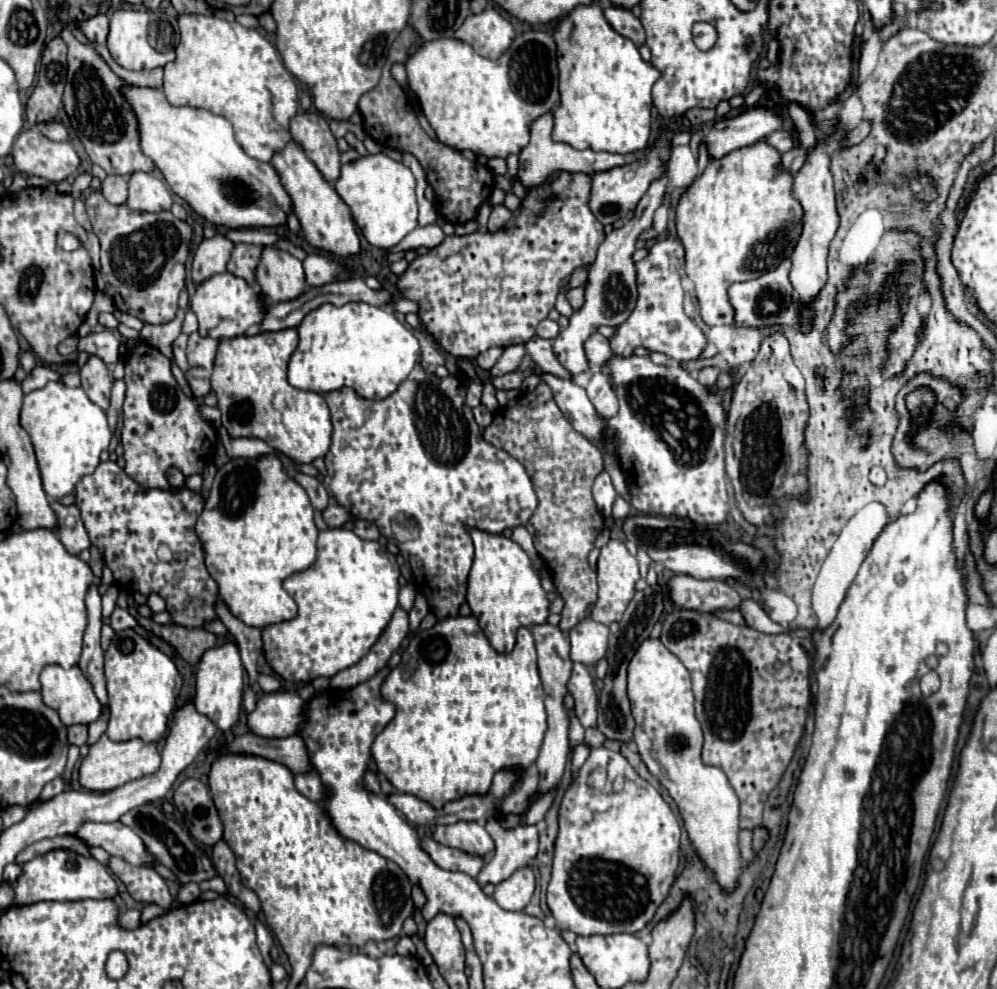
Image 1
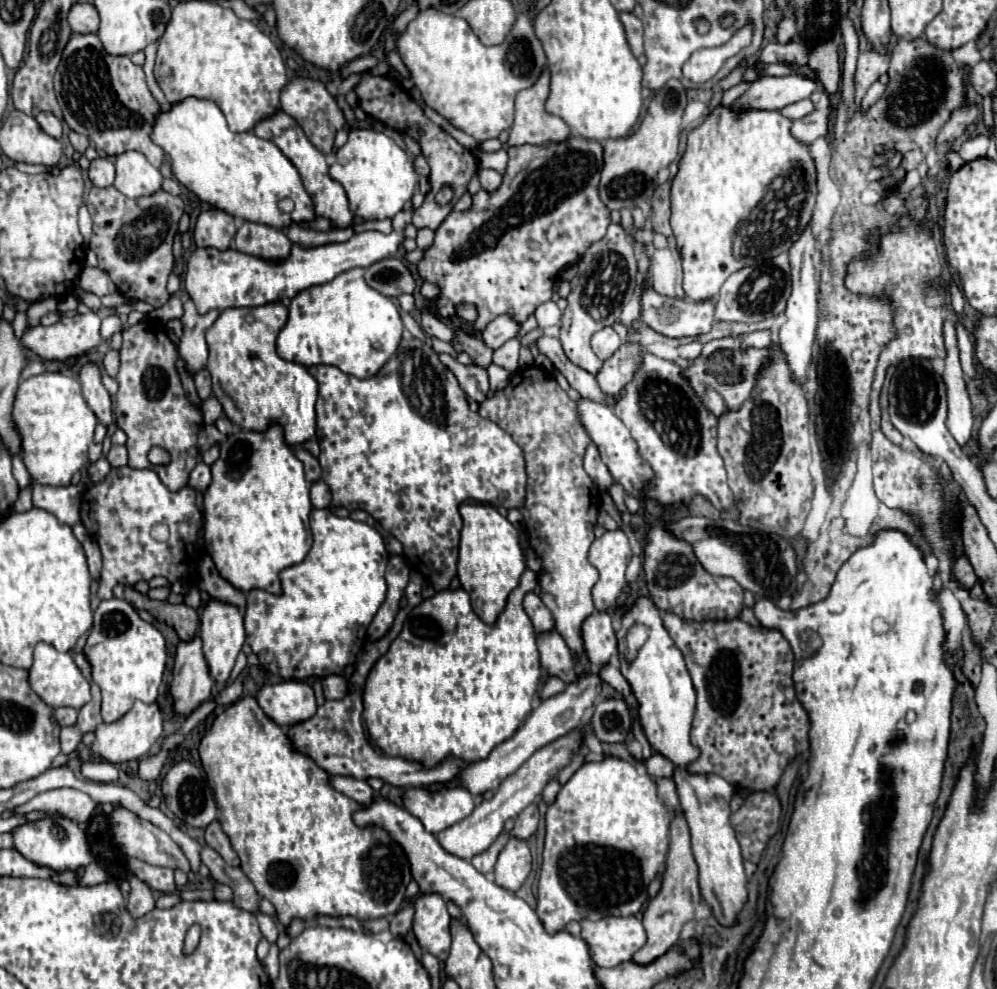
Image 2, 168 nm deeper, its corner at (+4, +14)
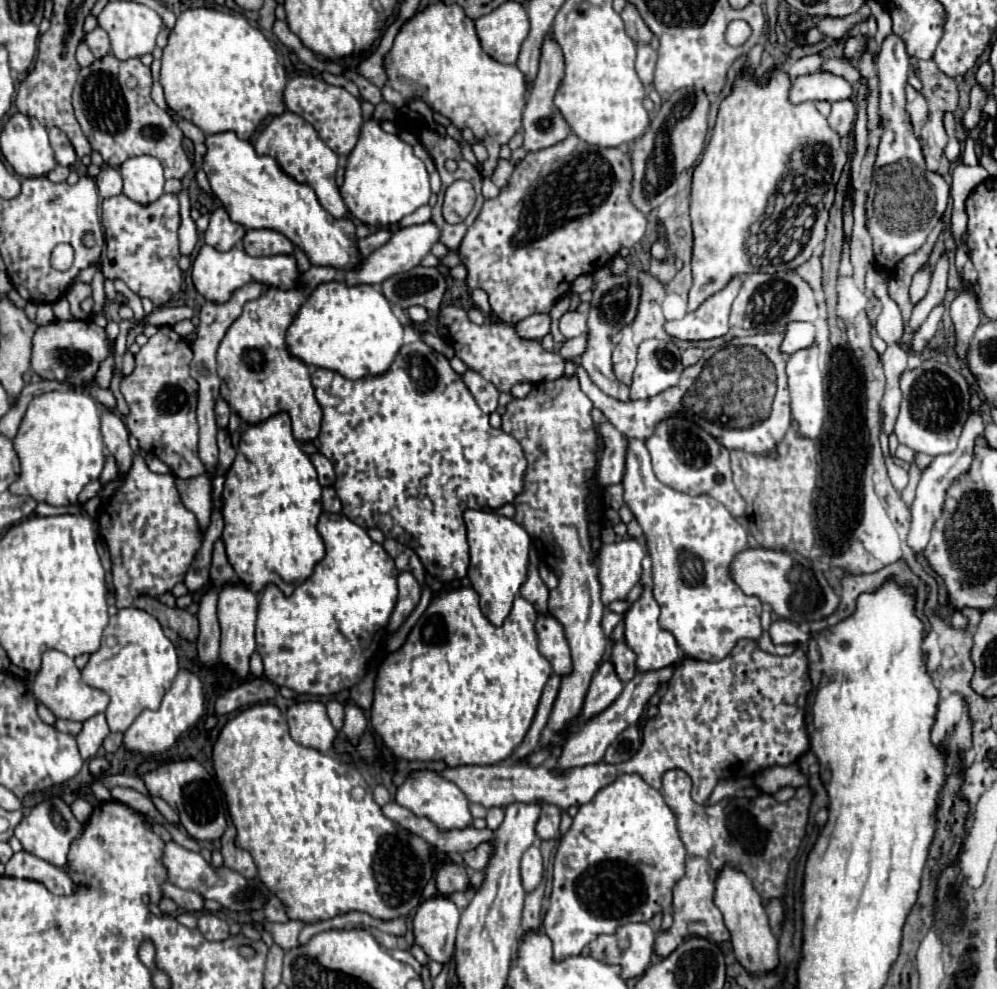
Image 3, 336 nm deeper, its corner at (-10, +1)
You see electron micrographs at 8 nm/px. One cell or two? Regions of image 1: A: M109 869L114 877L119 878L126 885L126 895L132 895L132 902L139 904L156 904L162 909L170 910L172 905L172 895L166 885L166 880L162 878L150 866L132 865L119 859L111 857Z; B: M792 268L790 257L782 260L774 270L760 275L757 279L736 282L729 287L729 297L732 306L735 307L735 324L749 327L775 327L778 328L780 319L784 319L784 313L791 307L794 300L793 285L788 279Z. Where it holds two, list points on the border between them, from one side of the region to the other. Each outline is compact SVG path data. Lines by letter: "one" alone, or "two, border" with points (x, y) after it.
A: one
B: one

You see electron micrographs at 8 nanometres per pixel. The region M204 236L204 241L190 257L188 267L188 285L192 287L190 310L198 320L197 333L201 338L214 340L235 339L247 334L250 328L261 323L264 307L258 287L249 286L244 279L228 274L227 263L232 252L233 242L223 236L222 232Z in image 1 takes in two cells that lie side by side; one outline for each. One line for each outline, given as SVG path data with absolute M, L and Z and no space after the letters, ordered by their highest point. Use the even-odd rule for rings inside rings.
M214 232L211 236L204 236L204 241L190 257L188 267L188 285L192 289L201 285L214 275L227 272L229 255L232 252L233 242L223 236L222 232Z
M228 272L210 277L201 285L192 289L190 310L198 320L197 333L201 338L214 340L235 339L247 334L250 328L261 323L264 307L261 306L261 296L258 287L249 286L244 279L234 277Z

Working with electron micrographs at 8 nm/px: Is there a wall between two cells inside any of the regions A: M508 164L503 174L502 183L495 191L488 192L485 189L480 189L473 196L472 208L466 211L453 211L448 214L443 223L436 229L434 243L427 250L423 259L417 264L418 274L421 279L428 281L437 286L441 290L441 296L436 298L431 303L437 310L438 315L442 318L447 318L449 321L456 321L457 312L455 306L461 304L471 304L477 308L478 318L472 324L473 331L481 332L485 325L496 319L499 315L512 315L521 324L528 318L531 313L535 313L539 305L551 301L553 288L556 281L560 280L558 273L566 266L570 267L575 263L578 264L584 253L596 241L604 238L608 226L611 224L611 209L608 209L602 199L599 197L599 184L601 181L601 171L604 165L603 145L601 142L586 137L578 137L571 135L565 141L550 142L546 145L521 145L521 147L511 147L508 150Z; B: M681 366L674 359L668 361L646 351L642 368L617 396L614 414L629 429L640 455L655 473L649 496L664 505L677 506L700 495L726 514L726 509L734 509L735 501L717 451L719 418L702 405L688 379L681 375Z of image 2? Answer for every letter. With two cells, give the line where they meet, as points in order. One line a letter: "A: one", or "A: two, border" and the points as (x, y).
A: one
B: one

